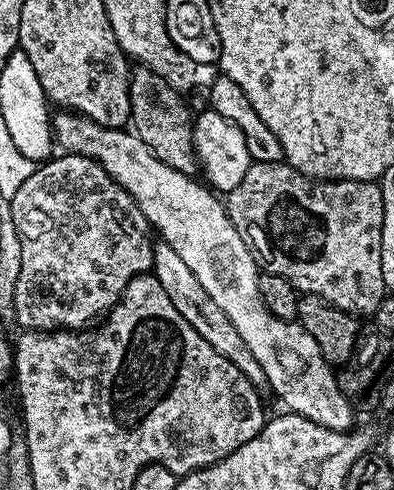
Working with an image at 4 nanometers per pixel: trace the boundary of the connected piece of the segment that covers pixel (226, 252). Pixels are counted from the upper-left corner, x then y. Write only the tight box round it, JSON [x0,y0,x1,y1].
[52,111,356,430]

